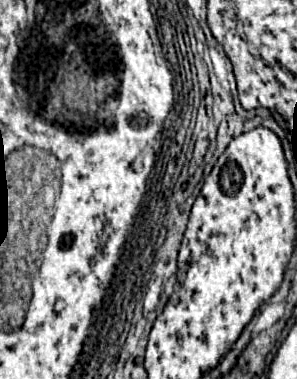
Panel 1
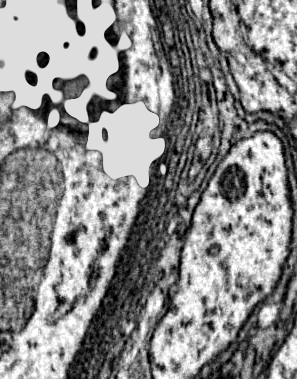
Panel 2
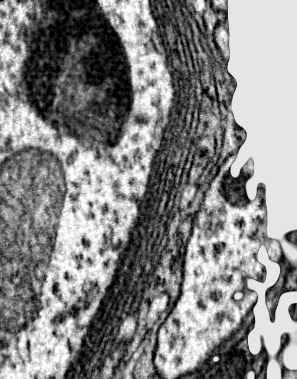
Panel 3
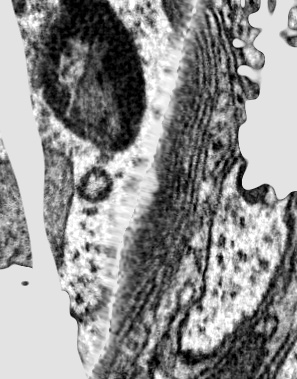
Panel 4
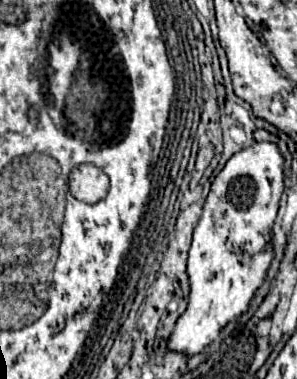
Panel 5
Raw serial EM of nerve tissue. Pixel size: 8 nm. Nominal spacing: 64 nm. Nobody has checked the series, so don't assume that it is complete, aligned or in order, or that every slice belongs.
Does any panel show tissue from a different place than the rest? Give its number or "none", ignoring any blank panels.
none

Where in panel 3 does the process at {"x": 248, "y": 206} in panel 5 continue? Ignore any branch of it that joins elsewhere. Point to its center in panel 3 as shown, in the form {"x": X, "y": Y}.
{"x": 241, "y": 234}

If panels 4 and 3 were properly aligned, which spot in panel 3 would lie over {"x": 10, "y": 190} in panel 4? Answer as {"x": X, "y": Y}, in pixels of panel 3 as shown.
{"x": 23, "y": 182}

